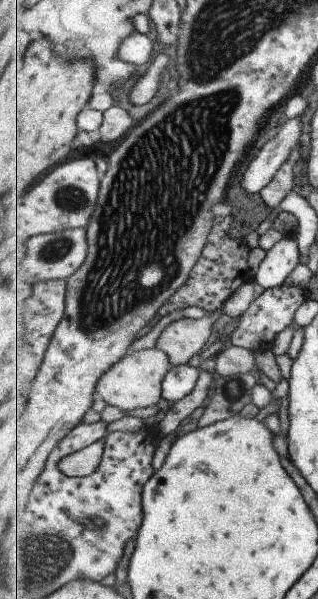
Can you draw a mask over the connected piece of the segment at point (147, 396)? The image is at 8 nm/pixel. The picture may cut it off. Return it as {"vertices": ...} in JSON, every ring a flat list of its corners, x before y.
{"vertices":[[156,345,132,352,101,377,97,385,98,396,107,404,124,409,126,413,136,407,156,405,163,397,163,381,171,367,169,355]]}

